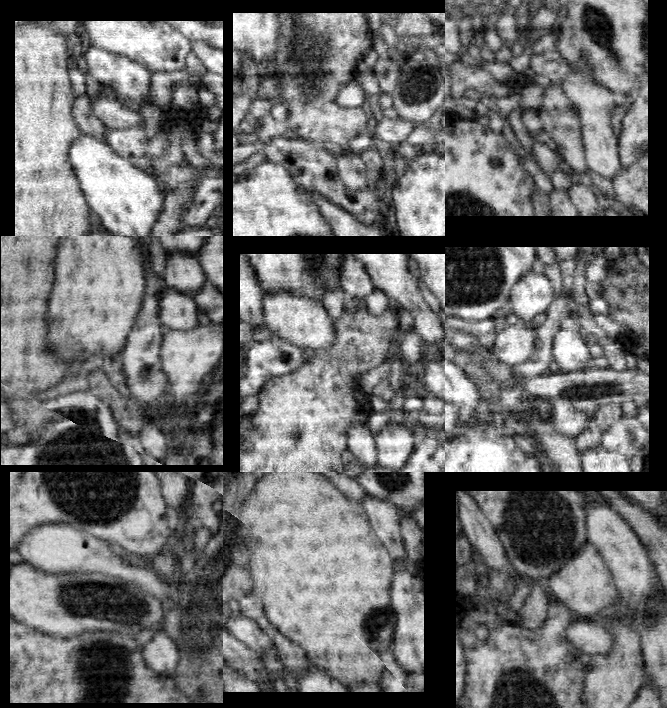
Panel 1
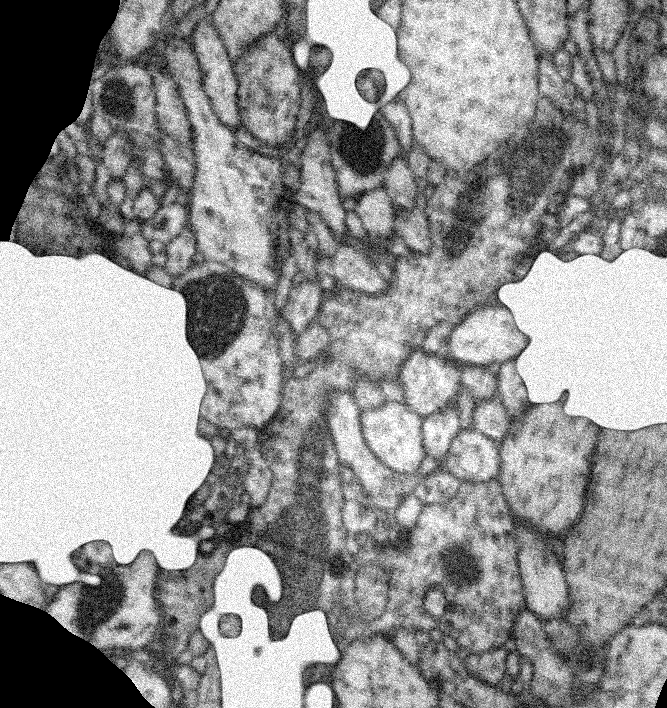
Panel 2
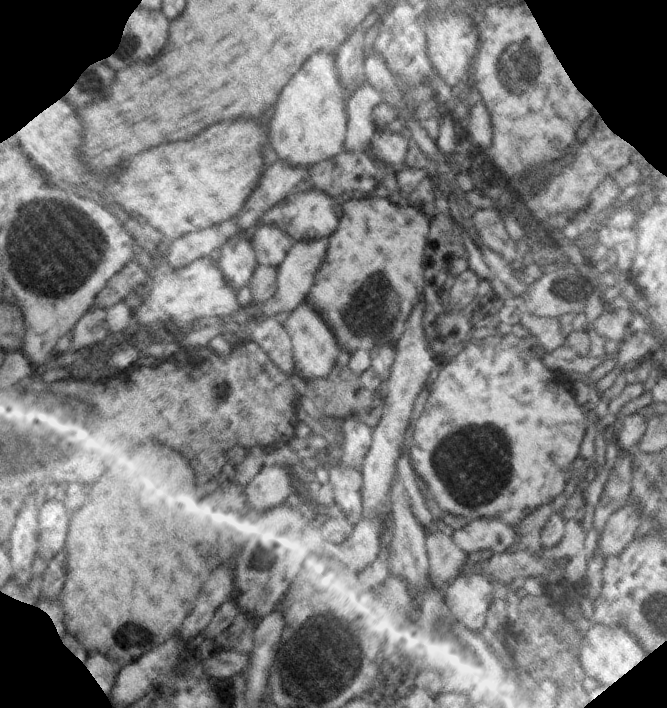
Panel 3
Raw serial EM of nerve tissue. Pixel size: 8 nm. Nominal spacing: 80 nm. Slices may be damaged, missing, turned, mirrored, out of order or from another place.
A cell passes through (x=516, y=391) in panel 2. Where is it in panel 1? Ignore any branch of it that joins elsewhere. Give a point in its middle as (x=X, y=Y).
(x=178, y=311)

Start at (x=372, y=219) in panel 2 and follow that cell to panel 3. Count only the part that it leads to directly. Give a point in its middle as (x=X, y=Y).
(x=269, y=489)

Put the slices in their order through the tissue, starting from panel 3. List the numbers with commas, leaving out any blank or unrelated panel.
3, 1, 2

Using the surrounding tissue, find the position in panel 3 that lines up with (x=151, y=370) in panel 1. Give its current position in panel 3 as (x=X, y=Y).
(x=175, y=269)

